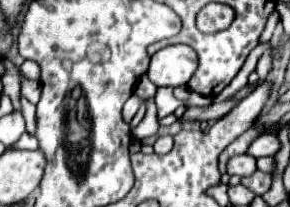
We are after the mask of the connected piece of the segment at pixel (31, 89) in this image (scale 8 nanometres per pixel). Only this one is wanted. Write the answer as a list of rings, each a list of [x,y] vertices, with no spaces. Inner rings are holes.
[[[19,73],[19,81],[21,81],[21,95],[27,97],[31,103],[37,103],[39,101],[39,83],[31,81],[29,77],[25,77],[23,73]]]

